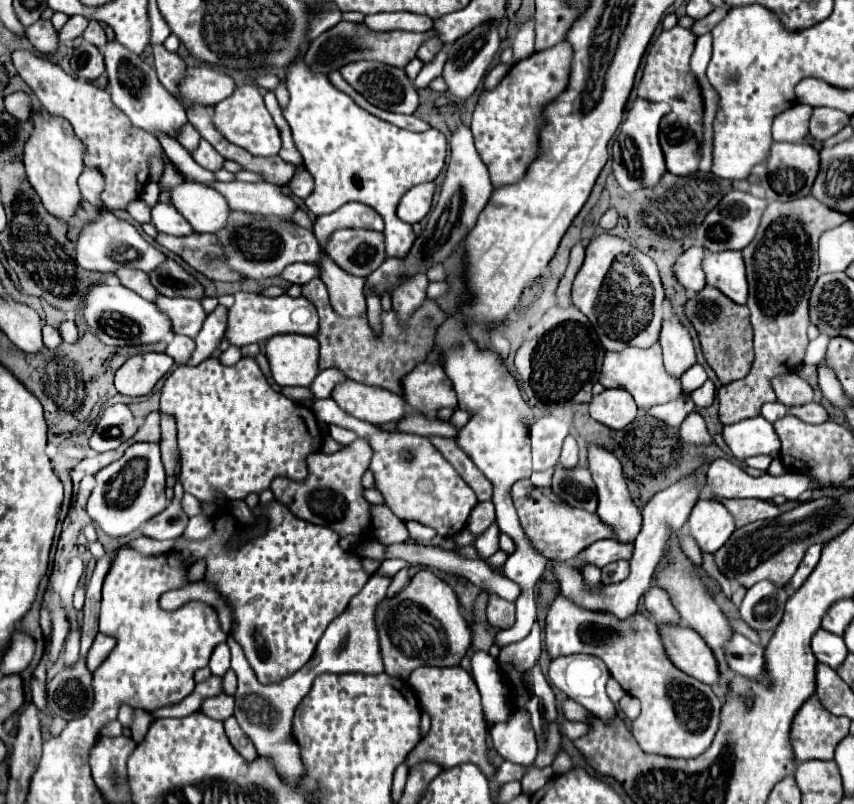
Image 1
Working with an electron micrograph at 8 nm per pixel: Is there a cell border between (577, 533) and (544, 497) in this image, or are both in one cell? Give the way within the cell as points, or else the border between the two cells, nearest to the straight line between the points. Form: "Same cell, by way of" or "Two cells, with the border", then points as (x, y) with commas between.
Same cell, by way of (564, 517)

